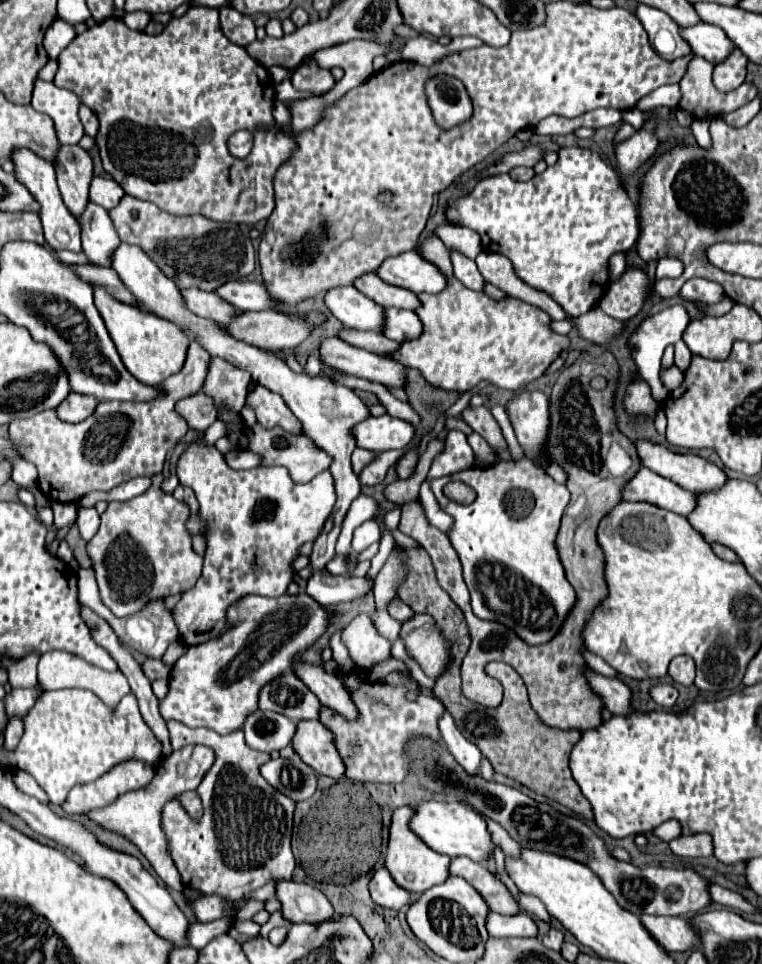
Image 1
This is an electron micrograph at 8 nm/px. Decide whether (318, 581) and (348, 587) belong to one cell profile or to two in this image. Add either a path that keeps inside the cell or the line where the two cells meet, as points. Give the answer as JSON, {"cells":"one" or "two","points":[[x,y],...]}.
{"cells":"one","points":[[323,590]]}

